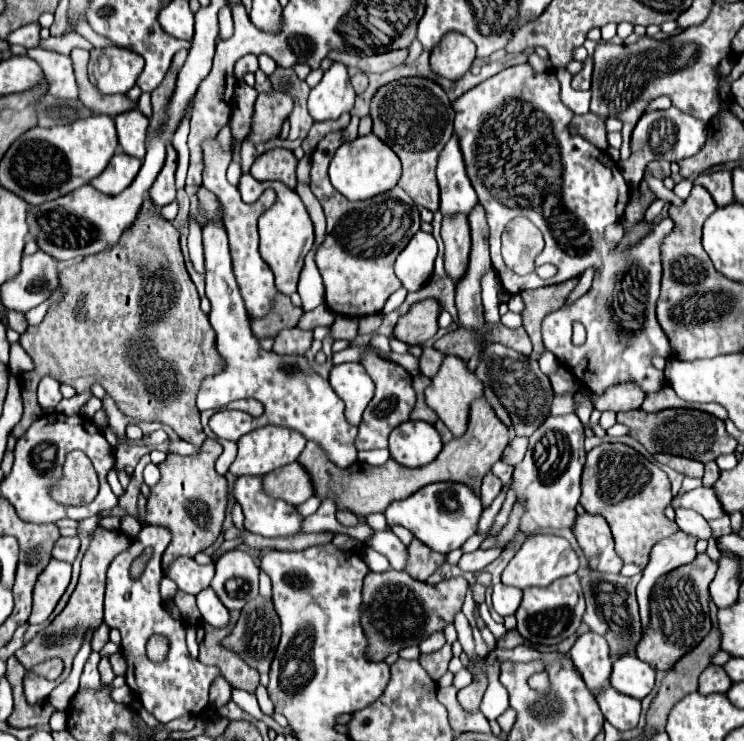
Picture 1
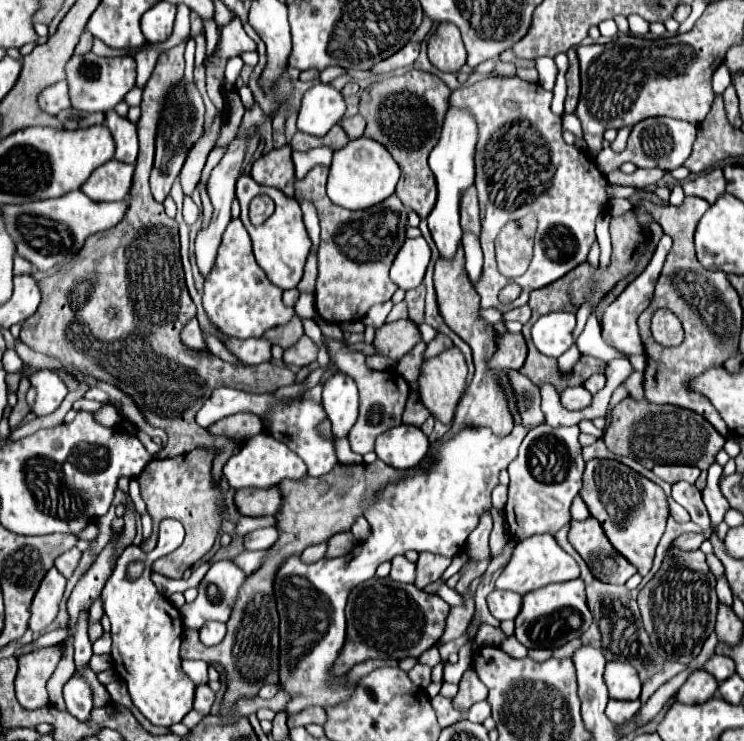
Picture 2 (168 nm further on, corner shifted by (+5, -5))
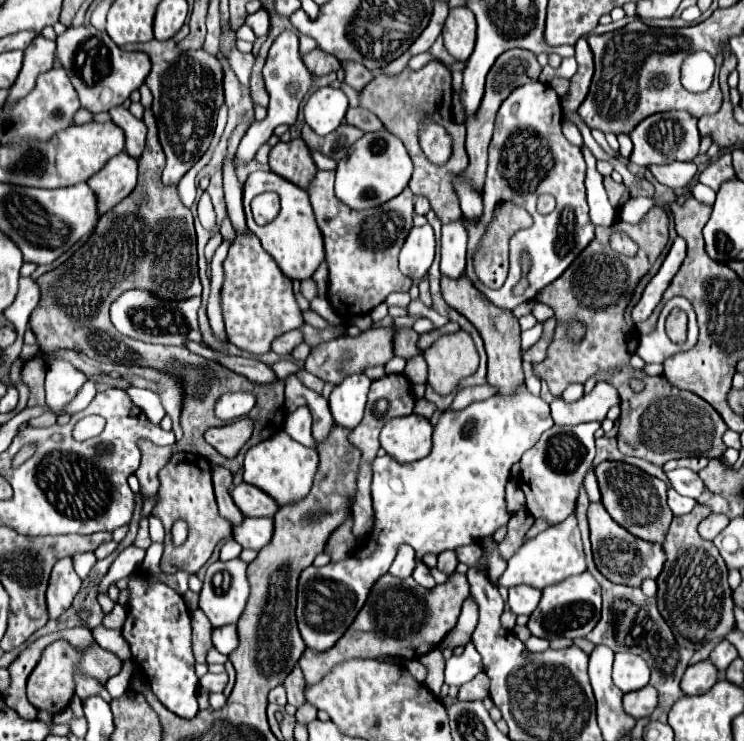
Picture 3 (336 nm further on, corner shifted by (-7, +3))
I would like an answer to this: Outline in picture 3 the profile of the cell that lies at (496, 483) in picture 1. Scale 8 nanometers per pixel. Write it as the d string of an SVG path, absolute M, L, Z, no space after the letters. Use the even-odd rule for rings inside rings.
M484 537L482 547L486 549L486 557L488 557L488 577L496 585L498 583L498 577L506 569L506 559L502 559L500 549L498 549L498 543L492 537Z

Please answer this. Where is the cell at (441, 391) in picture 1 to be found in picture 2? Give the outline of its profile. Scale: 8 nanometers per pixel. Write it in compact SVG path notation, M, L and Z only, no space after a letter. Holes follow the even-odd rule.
M458 347L426 359L420 369L420 401L442 423L450 423L466 387L466 361Z

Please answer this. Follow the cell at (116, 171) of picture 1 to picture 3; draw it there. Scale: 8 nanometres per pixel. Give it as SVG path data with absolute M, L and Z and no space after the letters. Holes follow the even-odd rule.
M120 153L112 157L92 179L88 181L90 189L98 195L100 209L108 211L118 205L132 189L136 187L138 179L138 159Z

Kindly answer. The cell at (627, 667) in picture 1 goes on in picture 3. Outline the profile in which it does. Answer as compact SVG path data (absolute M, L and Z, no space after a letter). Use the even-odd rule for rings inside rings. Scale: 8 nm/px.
M616 653L612 679L614 679L614 685L624 693L638 691L648 685L650 669L646 661L634 653Z

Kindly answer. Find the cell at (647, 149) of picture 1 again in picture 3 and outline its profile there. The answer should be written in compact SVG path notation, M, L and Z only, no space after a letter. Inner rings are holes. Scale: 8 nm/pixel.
M686 111L656 113L656 115L644 119L630 133L630 139L634 143L634 151L630 155L630 161L636 165L642 165L642 167L668 165L672 161L692 161L700 149L700 135L698 135L696 123L698 123L698 119Z

